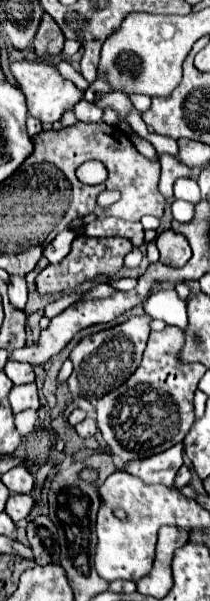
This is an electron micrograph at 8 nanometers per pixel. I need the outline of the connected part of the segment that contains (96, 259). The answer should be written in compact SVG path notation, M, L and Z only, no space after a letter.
M78 235L78 237L74 239L74 245L72 245L72 251L68 253L68 257L62 259L58 265L48 265L48 267L36 277L38 293L40 293L40 295L48 295L48 293L68 291L68 289L76 289L76 287L80 287L84 281L94 279L96 275L118 273L120 267L124 265L124 257L126 257L126 253L130 253L130 251L132 251L132 243L126 241L124 237L98 239L98 237Z

